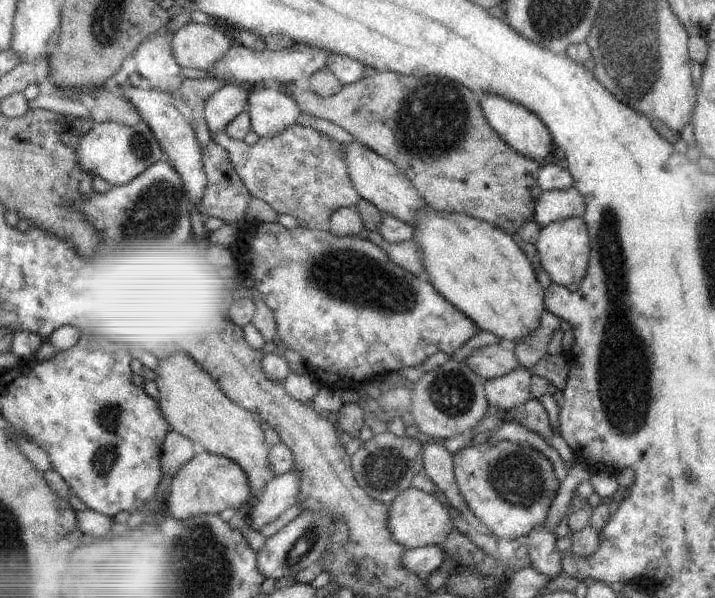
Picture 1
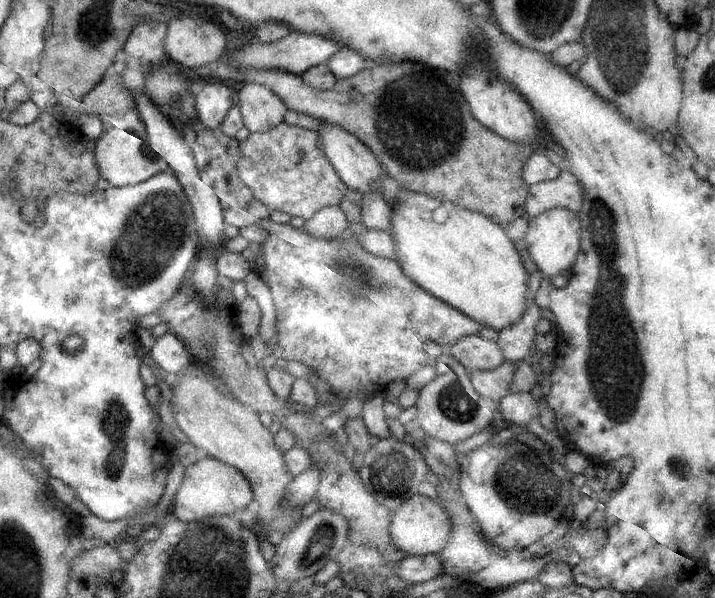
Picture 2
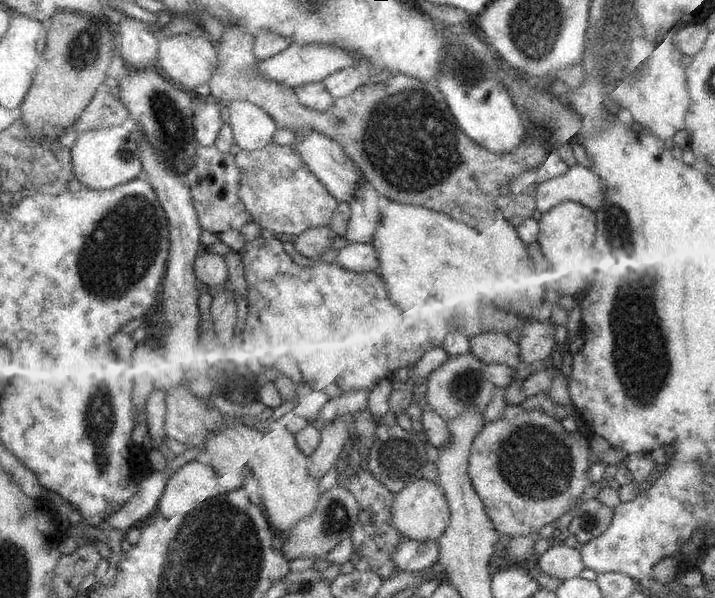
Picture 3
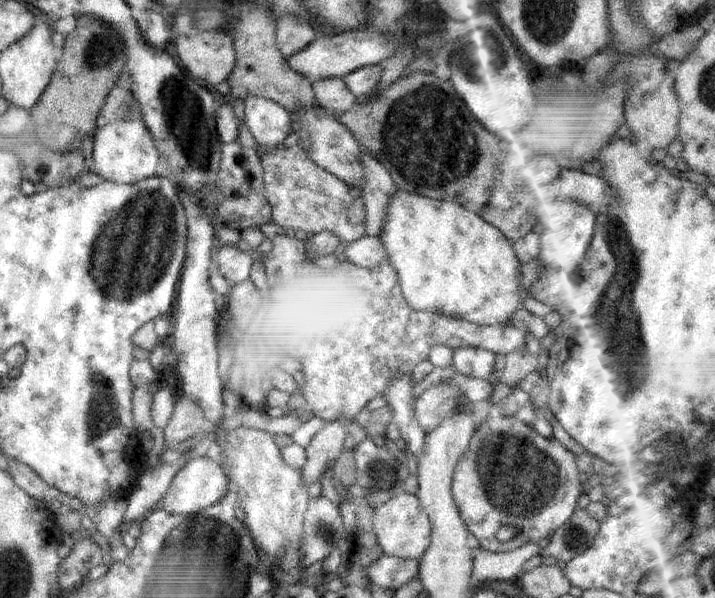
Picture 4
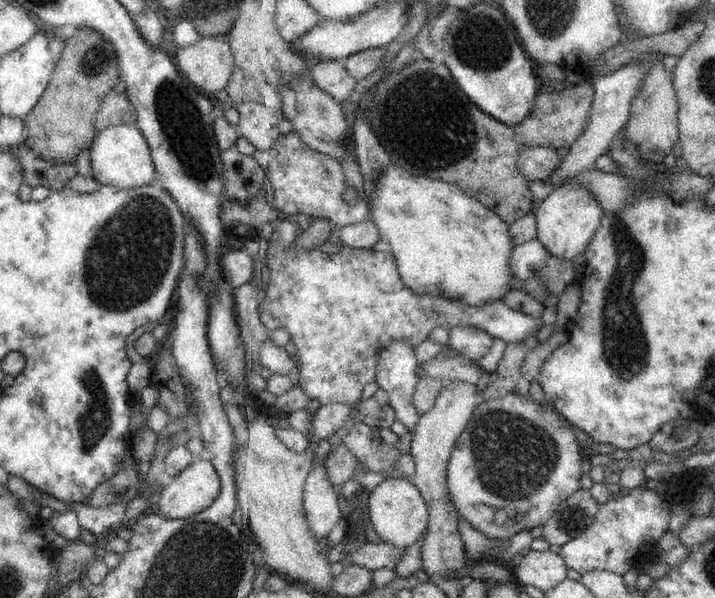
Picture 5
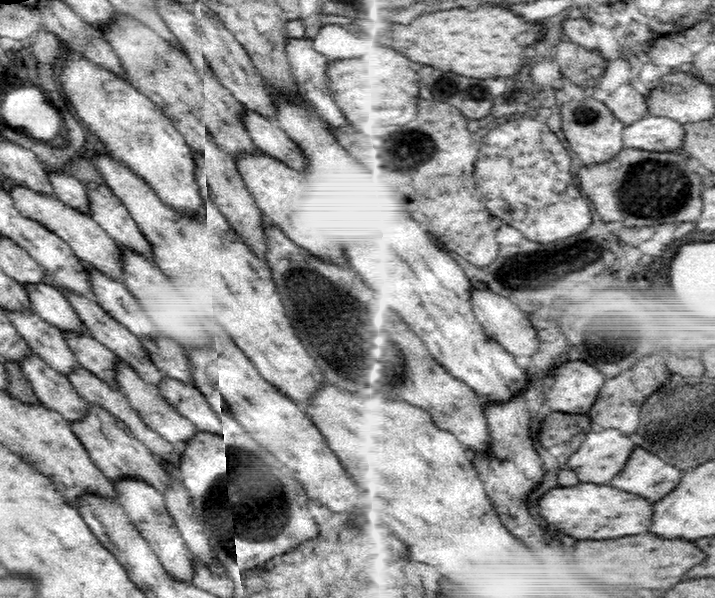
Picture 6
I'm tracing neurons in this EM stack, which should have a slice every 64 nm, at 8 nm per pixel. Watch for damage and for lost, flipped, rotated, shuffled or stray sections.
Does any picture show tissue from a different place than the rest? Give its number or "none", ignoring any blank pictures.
6

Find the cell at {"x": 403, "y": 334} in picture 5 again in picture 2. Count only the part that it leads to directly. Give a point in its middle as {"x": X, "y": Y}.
{"x": 358, "y": 323}

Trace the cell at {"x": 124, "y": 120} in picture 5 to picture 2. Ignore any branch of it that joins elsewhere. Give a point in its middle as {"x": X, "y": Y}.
{"x": 112, "y": 96}

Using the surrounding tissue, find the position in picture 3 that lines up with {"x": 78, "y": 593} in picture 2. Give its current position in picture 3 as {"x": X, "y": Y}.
{"x": 66, "y": 596}

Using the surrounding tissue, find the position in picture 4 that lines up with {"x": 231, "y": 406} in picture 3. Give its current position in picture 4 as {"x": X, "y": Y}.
{"x": 236, "y": 404}

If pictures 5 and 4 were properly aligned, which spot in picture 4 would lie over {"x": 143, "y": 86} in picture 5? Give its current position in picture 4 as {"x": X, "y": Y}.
{"x": 145, "y": 81}

